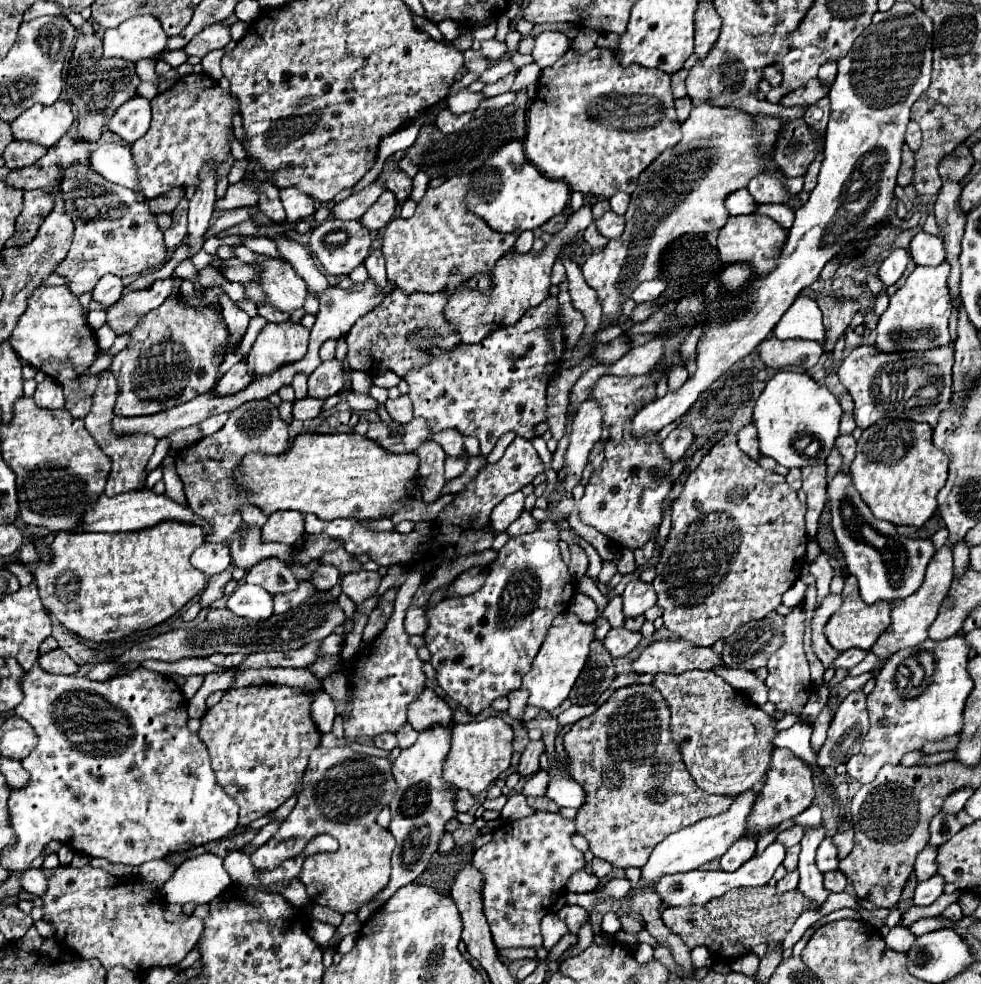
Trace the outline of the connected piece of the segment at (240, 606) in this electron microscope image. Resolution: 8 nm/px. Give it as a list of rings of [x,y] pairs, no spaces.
[[[239,584],[237,590],[229,596],[227,608],[243,618],[249,620],[265,620],[273,614],[273,596],[253,584]]]

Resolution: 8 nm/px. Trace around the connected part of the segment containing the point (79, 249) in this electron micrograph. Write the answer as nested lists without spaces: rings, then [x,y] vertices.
[[[97,174],[67,176],[61,184],[65,194],[65,210],[75,220],[75,236],[69,256],[57,266],[57,274],[69,280],[69,290],[75,296],[93,292],[97,280],[105,274],[137,276],[145,270],[157,268],[167,260],[167,246],[163,232],[157,226],[153,212],[145,202],[139,202],[135,192],[109,184]]]

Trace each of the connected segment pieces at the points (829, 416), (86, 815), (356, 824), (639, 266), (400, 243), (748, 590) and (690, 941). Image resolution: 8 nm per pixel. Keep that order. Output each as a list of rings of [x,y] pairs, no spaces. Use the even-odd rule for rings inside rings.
[[[777,372],[761,392],[753,414],[753,424],[759,430],[761,454],[773,458],[777,464],[785,468],[803,468],[825,462],[835,444],[835,438],[839,436],[841,412],[843,410],[839,400],[825,386],[817,384],[809,374]],[[803,436],[811,436],[821,442],[821,450],[815,458],[809,458],[795,450],[795,440]]]
[[[35,662],[35,666],[29,672],[25,672],[25,676],[21,678],[21,688],[23,688],[25,696],[23,696],[23,702],[15,708],[15,714],[21,716],[23,720],[27,720],[33,726],[35,734],[39,736],[39,744],[25,760],[21,760],[25,770],[31,774],[31,780],[29,780],[27,788],[11,790],[11,796],[9,796],[9,812],[11,812],[9,822],[11,822],[11,828],[15,830],[15,834],[17,834],[17,844],[13,848],[7,848],[1,856],[1,864],[7,870],[11,870],[11,872],[25,870],[33,862],[33,858],[37,858],[41,854],[41,850],[53,840],[63,842],[71,850],[87,854],[91,858],[105,858],[111,864],[139,866],[143,862],[165,858],[165,856],[175,854],[175,852],[187,852],[193,846],[203,846],[207,842],[221,840],[227,832],[237,828],[237,814],[239,814],[237,802],[217,784],[205,744],[199,740],[199,736],[195,736],[187,728],[185,696],[179,690],[179,686],[171,678],[167,678],[165,674],[151,672],[147,668],[137,668],[137,670],[125,672],[121,676],[115,676],[113,680],[95,682],[95,680],[89,680],[87,676],[49,674]]]
[[[317,746],[311,752],[293,812],[283,820],[269,842],[251,854],[253,866],[259,870],[273,870],[285,860],[299,856],[311,836],[329,834],[339,842],[339,850],[335,854],[321,852],[307,856],[299,880],[305,884],[311,902],[319,902],[321,906],[329,906],[343,914],[357,912],[357,908],[367,904],[389,882],[395,840],[387,828],[381,828],[375,822],[375,818],[377,812],[391,802],[395,790],[397,784],[391,776],[387,758],[361,756],[349,746]]]
[[[701,104],[701,106],[695,106],[695,108],[691,110],[691,116],[689,116],[689,118],[683,122],[683,126],[681,126],[681,132],[683,132],[681,142],[679,142],[675,148],[665,150],[665,152],[641,174],[639,184],[637,184],[637,190],[631,194],[631,204],[629,204],[629,210],[627,210],[627,214],[625,214],[625,222],[627,222],[627,224],[625,224],[623,236],[621,236],[619,240],[609,240],[609,244],[607,244],[601,252],[593,254],[593,256],[583,264],[583,268],[581,268],[581,270],[583,270],[583,276],[585,276],[585,280],[587,280],[587,284],[597,292],[597,300],[599,300],[599,304],[601,304],[601,308],[603,308],[603,322],[605,322],[605,324],[611,324],[611,322],[619,320],[619,316],[623,314],[623,310],[621,310],[621,308],[623,308],[623,302],[631,298],[633,288],[637,288],[637,284],[661,276],[661,256],[663,256],[663,252],[665,252],[677,238],[681,238],[683,234],[709,234],[709,232],[719,230],[719,228],[727,222],[729,212],[727,212],[727,208],[725,208],[725,196],[729,196],[731,192],[735,192],[735,190],[739,190],[739,188],[747,188],[749,180],[751,180],[753,176],[757,176],[759,172],[763,172],[763,168],[765,168],[763,158],[769,158],[769,156],[775,152],[775,144],[777,144],[777,138],[779,138],[783,126],[785,126],[785,120],[781,120],[781,118],[765,116],[765,114],[749,114],[749,112],[739,110],[739,108],[715,108],[715,106],[709,106],[709,104]]]
[[[453,176],[441,186],[429,188],[409,220],[395,218],[387,224],[381,248],[387,264],[387,278],[405,294],[441,292],[453,272],[459,272],[463,280],[477,272],[487,274],[493,264],[513,248],[517,234],[493,232],[485,220],[467,212],[465,196],[469,184],[471,176]]]
[[[725,434],[701,460],[701,464],[691,472],[683,494],[679,496],[679,500],[673,504],[673,526],[667,538],[667,544],[663,548],[659,566],[657,566],[657,576],[653,580],[655,592],[659,596],[657,606],[663,608],[663,620],[667,630],[683,640],[691,640],[697,646],[713,646],[717,640],[731,636],[739,626],[751,622],[751,620],[759,620],[765,618],[769,612],[773,612],[779,604],[781,604],[781,596],[797,582],[799,574],[801,574],[801,566],[805,560],[805,548],[807,548],[807,532],[805,532],[805,512],[807,512],[807,504],[799,502],[797,492],[789,488],[789,484],[785,482],[783,476],[771,472],[771,470],[763,470],[755,460],[751,460],[743,450],[739,450],[737,446],[737,436],[735,434]]]
[[[755,886],[755,888],[733,888],[725,892],[725,896],[719,896],[717,900],[709,900],[709,904],[693,906],[693,908],[665,908],[663,910],[663,922],[683,938],[683,942],[689,948],[705,946],[719,958],[735,958],[743,950],[747,954],[753,946],[769,942],[769,940],[781,940],[791,930],[795,920],[803,910],[809,910],[809,900],[799,892],[787,892],[777,894],[773,886]]]

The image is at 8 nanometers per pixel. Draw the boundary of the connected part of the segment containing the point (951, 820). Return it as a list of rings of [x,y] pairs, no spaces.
[[[939,812],[933,820],[931,820],[931,840],[929,844],[933,846],[941,846],[945,844],[951,836],[955,836],[965,824],[961,824],[957,820],[957,814],[947,814],[947,812]]]

